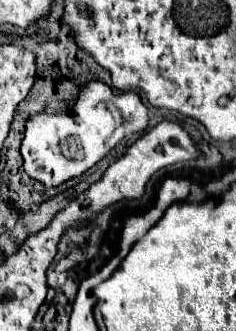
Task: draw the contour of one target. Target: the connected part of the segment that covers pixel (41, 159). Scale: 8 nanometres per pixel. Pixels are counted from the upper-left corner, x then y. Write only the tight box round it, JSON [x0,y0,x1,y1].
[21,81,149,187]

